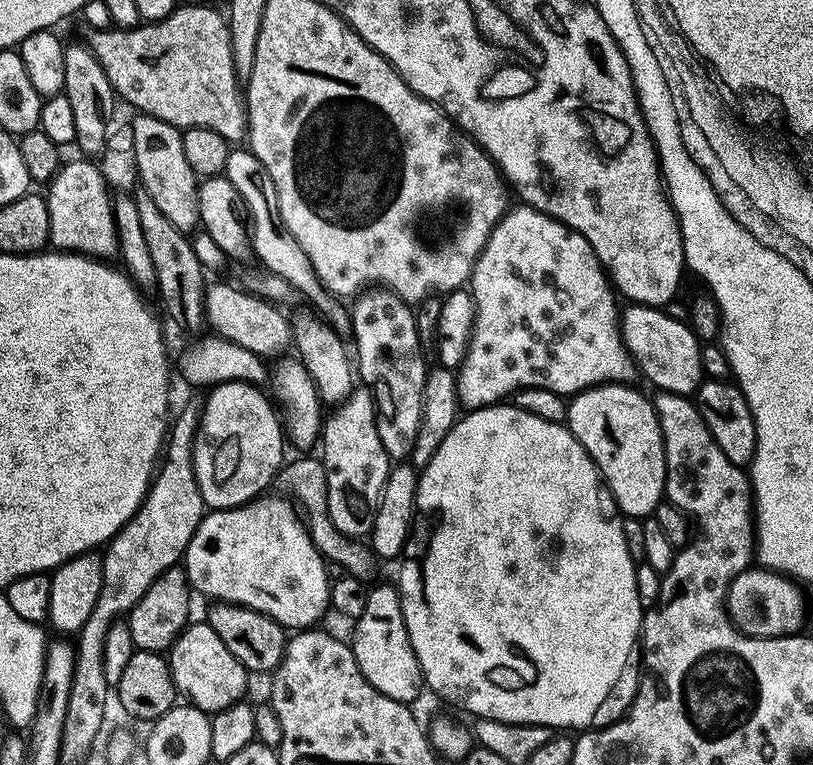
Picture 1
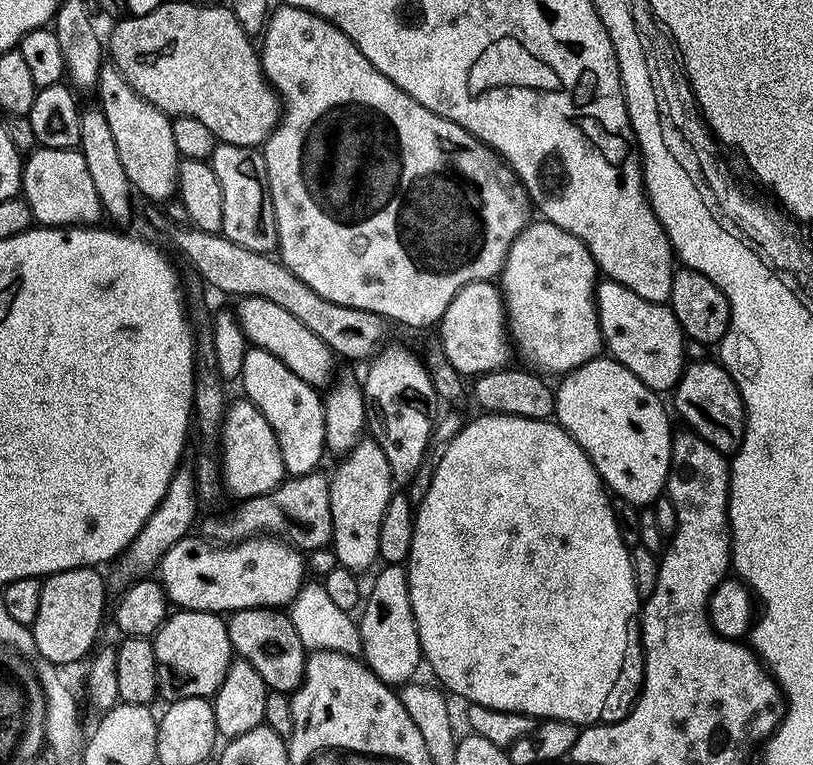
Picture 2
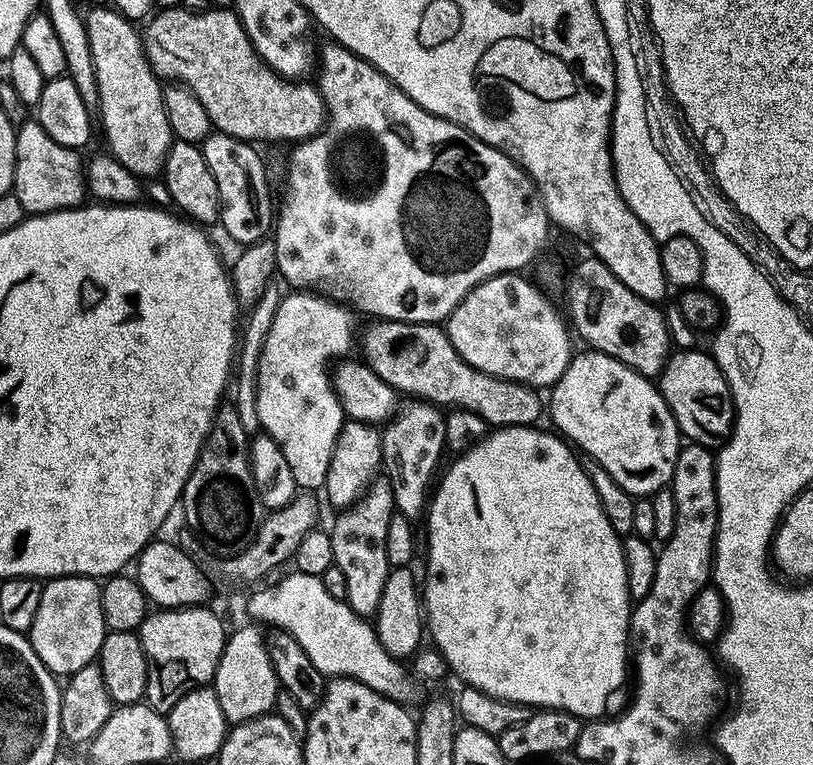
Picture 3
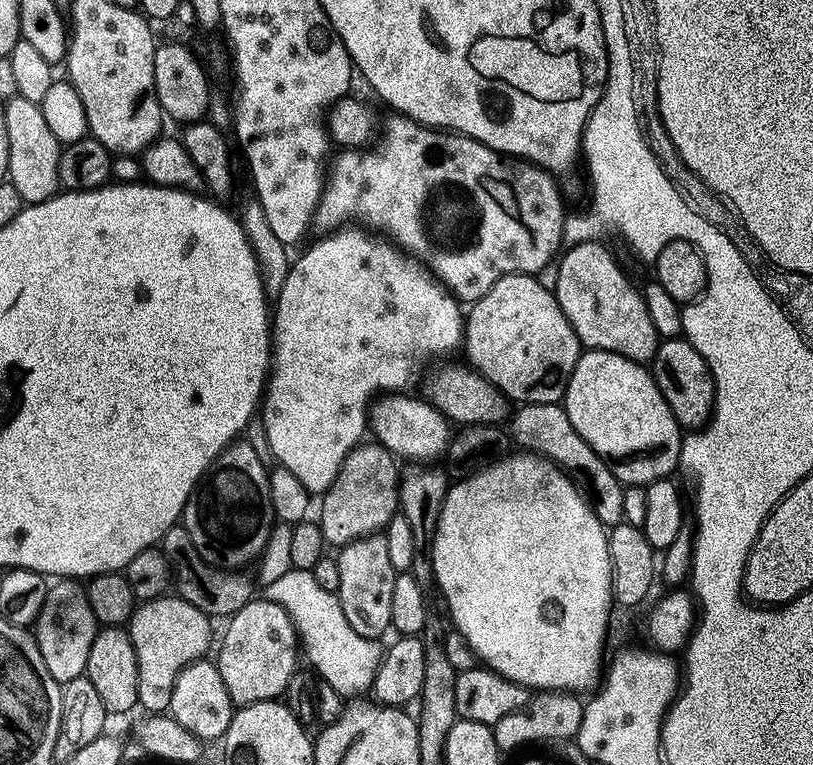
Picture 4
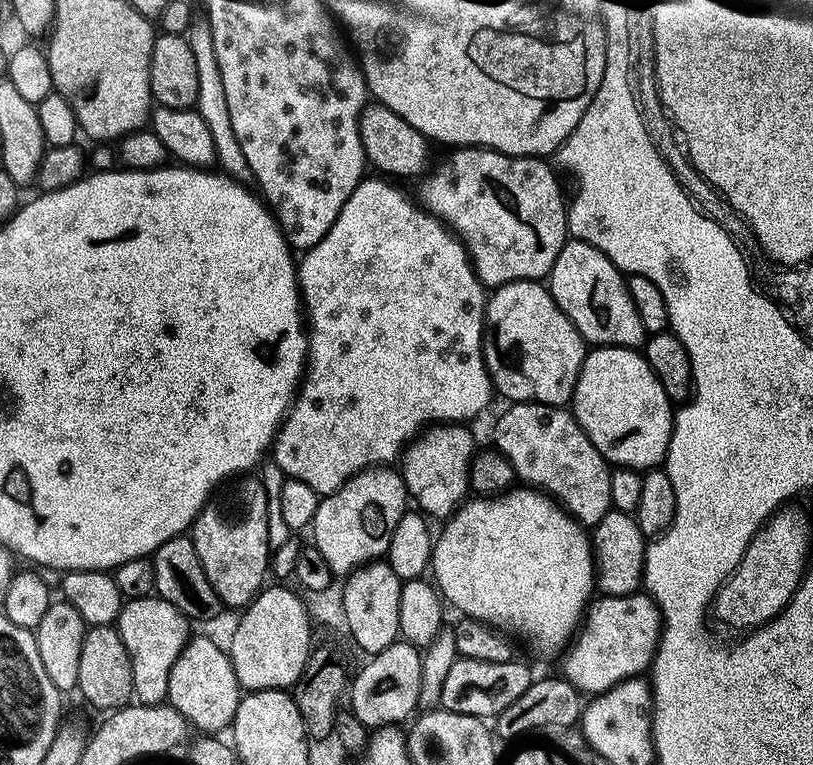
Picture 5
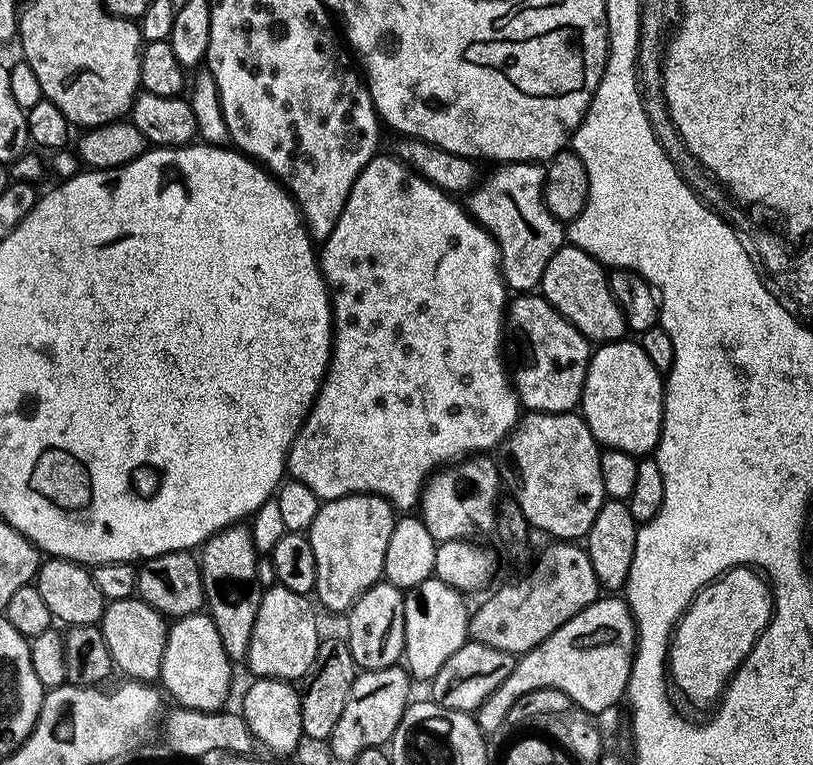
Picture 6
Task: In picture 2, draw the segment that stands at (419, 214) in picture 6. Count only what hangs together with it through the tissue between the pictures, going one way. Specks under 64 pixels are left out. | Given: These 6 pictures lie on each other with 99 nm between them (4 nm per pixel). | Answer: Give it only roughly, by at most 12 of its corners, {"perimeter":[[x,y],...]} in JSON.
{"perimeter":[[249,347],[239,383],[278,438],[284,471],[317,471],[321,393]]}

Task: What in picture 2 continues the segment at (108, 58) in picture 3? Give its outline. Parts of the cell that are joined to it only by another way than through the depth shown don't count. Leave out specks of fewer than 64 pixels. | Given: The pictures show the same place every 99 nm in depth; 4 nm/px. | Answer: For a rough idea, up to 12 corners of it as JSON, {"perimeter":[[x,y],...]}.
{"perimeter":[[115,67],[98,107],[145,200],[171,201],[182,159],[172,120]]}

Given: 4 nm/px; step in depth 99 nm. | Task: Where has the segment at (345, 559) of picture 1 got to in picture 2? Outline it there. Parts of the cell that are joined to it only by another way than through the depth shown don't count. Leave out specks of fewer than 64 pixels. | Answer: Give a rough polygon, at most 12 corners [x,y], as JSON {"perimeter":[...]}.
{"perimeter":[[288,476],[210,517],[227,546],[261,534],[308,554],[332,542],[329,477]]}

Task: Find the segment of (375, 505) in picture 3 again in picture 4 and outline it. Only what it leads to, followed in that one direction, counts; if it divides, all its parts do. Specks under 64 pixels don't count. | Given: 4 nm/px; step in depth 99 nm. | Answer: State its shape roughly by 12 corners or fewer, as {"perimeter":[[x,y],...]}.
{"perimeter":[[386,538],[335,553],[346,622],[379,641],[392,628],[394,582]]}

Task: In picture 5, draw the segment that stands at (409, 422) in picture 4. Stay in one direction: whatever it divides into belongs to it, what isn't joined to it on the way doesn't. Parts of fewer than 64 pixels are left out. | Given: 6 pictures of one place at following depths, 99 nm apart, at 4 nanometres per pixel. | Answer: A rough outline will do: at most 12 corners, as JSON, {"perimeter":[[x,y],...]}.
{"perimeter":[[463,423],[429,426],[398,468],[425,517],[469,495],[478,445]]}

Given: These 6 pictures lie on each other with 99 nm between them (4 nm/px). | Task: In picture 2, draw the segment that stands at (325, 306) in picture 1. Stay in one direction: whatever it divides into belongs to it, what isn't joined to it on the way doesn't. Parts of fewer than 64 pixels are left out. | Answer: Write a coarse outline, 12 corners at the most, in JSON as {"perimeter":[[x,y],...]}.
{"perimeter":[[217,143],[222,235],[275,253],[263,151]]}

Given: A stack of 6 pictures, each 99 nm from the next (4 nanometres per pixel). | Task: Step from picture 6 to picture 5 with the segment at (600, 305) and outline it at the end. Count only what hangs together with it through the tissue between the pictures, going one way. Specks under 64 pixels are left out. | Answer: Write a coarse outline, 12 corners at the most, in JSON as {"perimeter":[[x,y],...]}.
{"perimeter":[[569,239],[546,287],[589,345],[646,331],[625,273]]}

